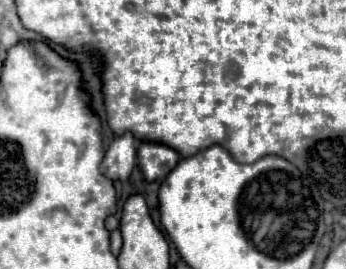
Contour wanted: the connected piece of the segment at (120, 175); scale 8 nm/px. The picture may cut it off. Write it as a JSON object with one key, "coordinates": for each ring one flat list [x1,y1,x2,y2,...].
{"coordinates":[[126,132,116,136,114,142,108,146,106,156,102,160,102,174,110,180,124,182,136,164,136,138,134,134]]}

